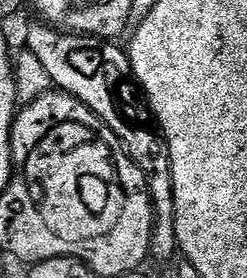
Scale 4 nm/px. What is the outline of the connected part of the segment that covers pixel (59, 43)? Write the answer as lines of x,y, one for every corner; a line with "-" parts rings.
37,24
26,34
25,45
44,64
51,83
61,93
80,100
126,147
126,154
146,177
150,203
154,209
154,223
150,237
149,257
166,262
179,253
176,236
176,212
174,211
174,181
168,144
158,128
153,110
146,101
146,94
134,78
130,56
113,41
105,38
71,36
52,26

